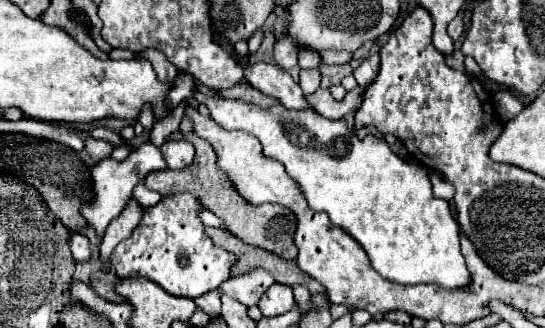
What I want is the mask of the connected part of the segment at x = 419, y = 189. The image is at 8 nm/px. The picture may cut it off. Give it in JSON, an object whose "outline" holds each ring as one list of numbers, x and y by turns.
{"outline":[[199,91,195,93,195,99,209,107,211,117,223,129,241,129,257,137,263,145,263,155,283,163,287,175,299,183,309,207,327,213,333,225,347,231,365,249,371,267,383,279,395,283,435,283,445,289,463,289,471,285,471,275,459,249,459,225,451,213,449,201,433,197,427,169,421,163,399,159,385,141,371,135,361,141,351,129,347,129,343,119,325,119,315,111,287,111,279,103,271,109,259,109,241,99,207,99]]}

